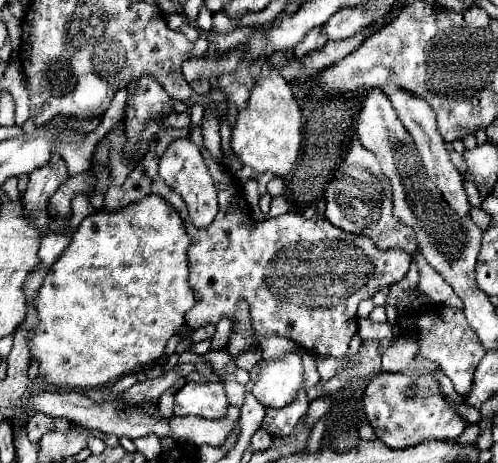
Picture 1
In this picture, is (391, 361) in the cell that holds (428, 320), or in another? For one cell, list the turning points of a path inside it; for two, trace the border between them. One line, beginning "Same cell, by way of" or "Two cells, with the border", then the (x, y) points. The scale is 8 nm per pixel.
Two cells, with the border (393, 345), (406, 335), (414, 338), (418, 342), (418, 346), (420, 346), (416, 357)

